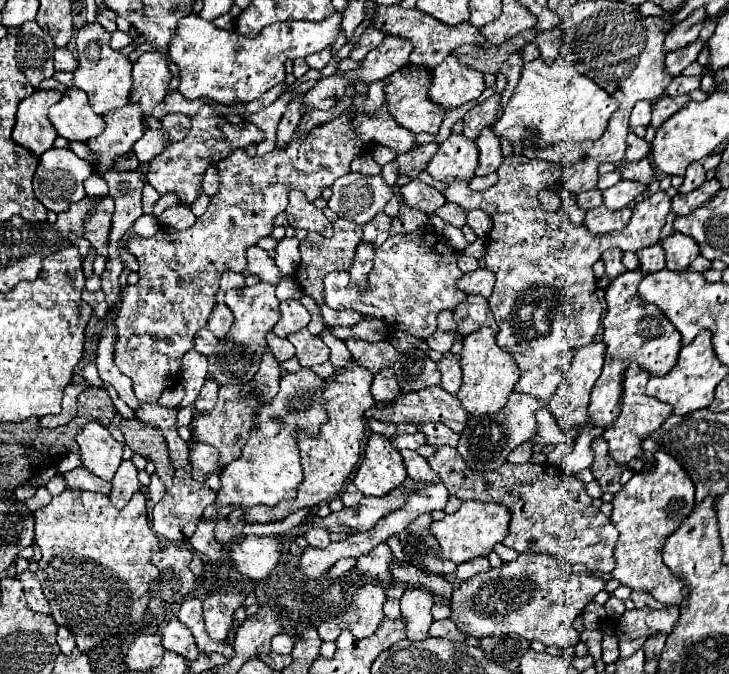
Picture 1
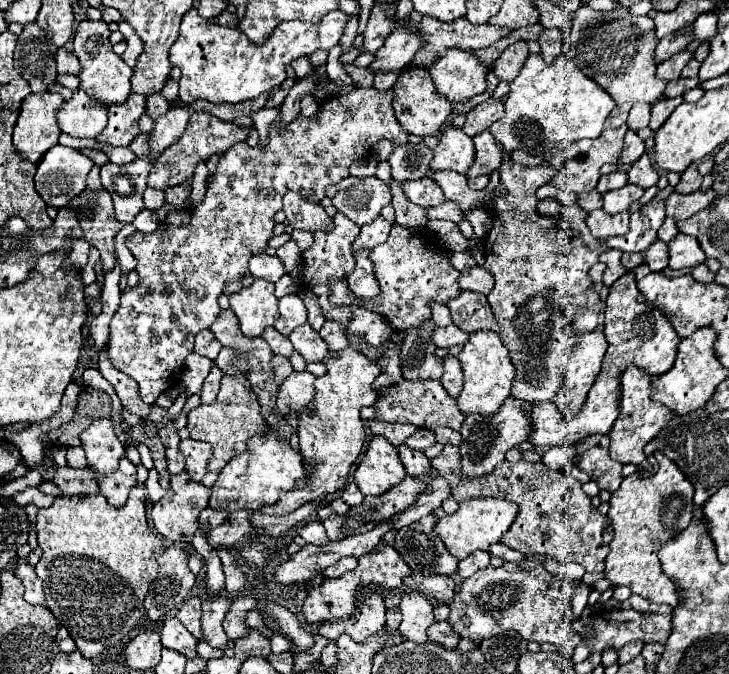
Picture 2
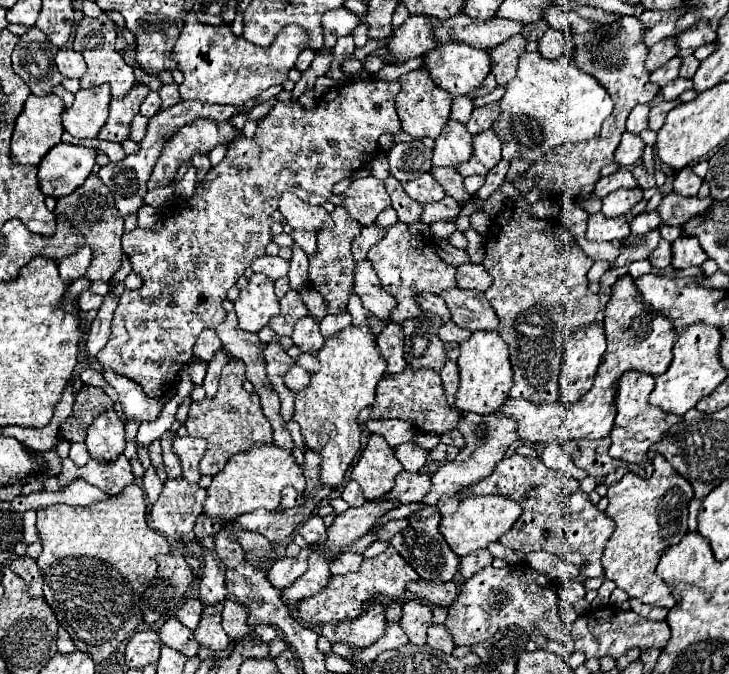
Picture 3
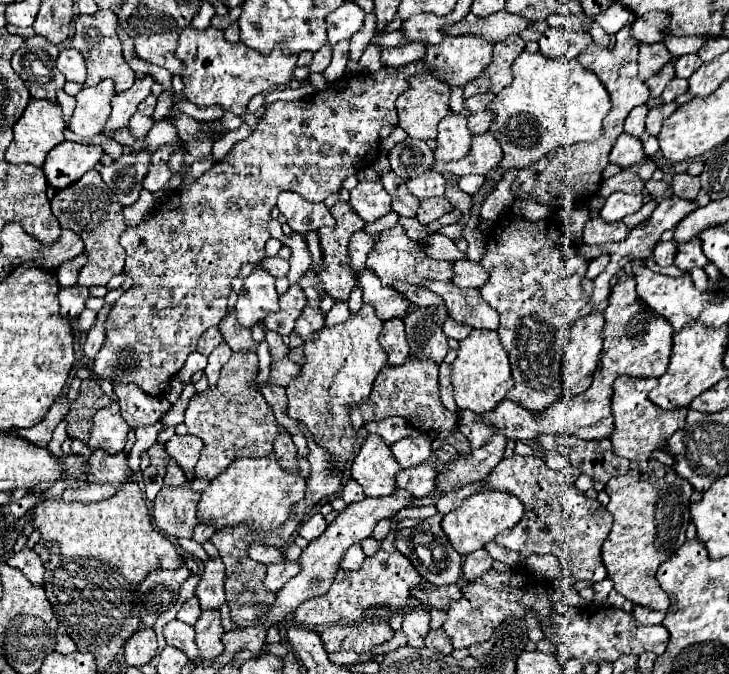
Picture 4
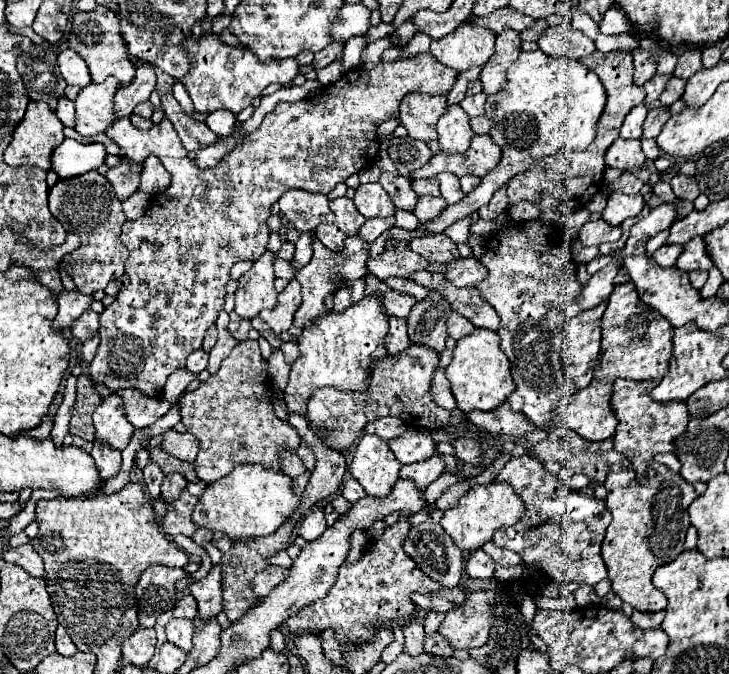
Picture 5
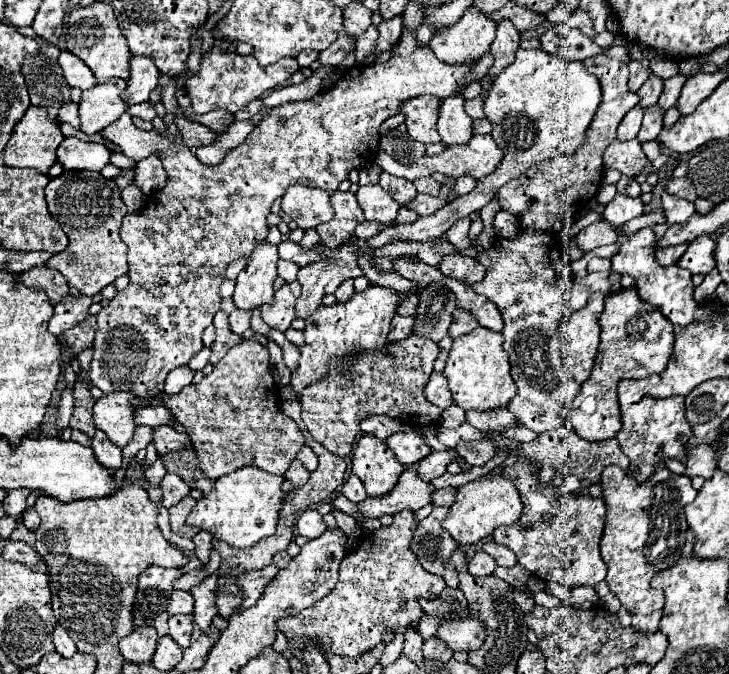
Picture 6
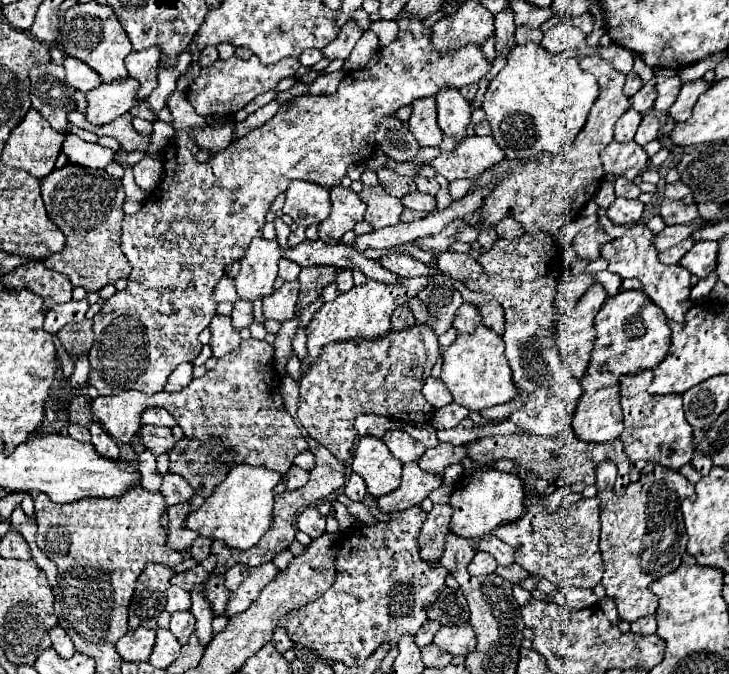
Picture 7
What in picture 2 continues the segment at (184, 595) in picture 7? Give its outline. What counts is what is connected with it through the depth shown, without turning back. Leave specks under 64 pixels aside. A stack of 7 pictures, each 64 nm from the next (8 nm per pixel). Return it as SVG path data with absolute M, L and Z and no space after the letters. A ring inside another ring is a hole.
M190 598L184 602L184 606L178 610L178 616L176 616L192 636L196 636L198 640L202 638L200 636L200 598Z

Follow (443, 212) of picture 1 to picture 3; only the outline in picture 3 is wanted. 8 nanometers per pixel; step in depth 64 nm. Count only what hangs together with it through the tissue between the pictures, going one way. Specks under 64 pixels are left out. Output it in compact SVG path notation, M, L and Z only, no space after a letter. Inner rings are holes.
M446 196L440 202L430 202L422 206L422 216L420 222L424 224L434 224L438 220L446 220L446 218L456 218L456 214L460 212L460 206L454 198Z

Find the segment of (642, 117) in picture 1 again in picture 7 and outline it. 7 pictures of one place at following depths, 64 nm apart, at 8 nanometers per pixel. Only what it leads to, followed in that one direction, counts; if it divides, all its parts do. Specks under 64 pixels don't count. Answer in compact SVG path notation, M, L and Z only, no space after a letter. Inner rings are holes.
M636 110L624 112L624 114L618 118L616 126L614 126L614 140L616 140L616 142L630 142L630 140L634 138L636 130L638 130L640 120L642 120L642 116L640 116Z

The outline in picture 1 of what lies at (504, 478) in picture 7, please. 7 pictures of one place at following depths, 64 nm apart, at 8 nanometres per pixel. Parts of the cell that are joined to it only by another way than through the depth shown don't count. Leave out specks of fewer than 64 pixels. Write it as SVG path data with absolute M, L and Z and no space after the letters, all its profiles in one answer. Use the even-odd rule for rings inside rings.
M470 500L470 502L462 502L456 514L450 514L438 522L432 522L430 532L436 536L440 544L440 558L462 564L474 556L488 556L492 548L498 542L502 542L504 536L508 534L508 524L510 524L510 510L504 504Z

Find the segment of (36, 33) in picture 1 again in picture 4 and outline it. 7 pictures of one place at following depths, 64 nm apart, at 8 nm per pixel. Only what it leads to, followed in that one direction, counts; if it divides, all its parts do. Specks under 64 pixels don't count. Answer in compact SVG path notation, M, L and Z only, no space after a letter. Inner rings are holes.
M34 36L26 40L30 50L18 50L12 56L12 68L24 80L32 98L44 98L56 102L56 90L62 90L64 76L56 72L58 46L48 44L42 36Z

